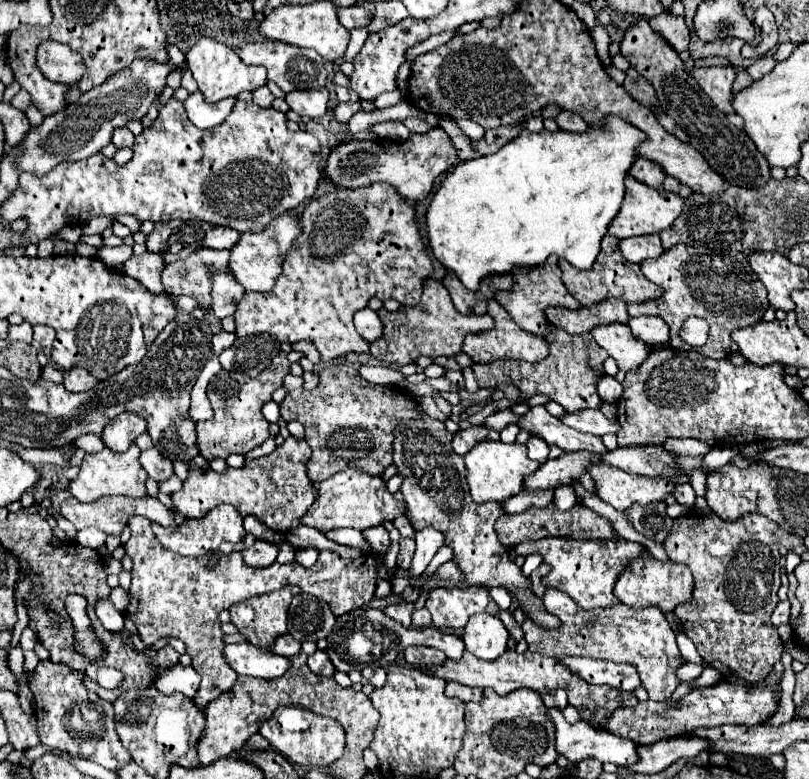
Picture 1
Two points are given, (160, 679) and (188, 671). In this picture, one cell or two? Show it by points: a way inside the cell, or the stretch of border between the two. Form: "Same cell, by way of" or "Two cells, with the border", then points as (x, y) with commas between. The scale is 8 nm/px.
Same cell, by way of (167, 680)

